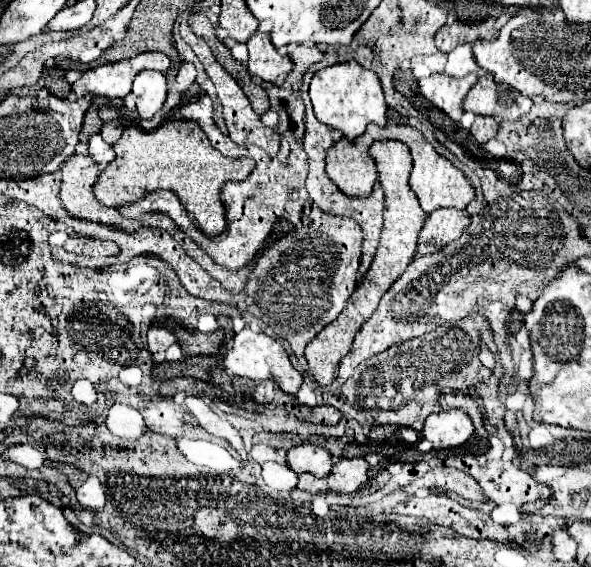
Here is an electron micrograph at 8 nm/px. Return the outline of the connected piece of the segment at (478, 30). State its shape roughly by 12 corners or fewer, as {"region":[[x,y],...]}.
{"region":[[495,16],[479,24],[453,22],[435,34],[435,46],[451,52],[459,44],[491,40]]}

